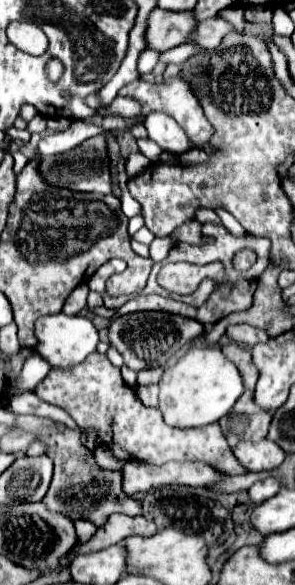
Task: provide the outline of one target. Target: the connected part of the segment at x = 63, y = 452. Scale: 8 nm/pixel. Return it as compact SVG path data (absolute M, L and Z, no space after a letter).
M16 415L16 427L32 431L40 437L40 441L48 443L48 457L54 459L54 479L50 483L50 489L42 503L46 509L62 513L70 517L72 521L86 519L94 523L96 527L102 527L112 513L124 513L124 515L140 515L142 503L130 497L122 489L122 471L102 469L96 465L94 455L90 449L86 449L80 441L80 433L74 433L66 429L64 433L56 433L50 419L36 417L36 415Z

